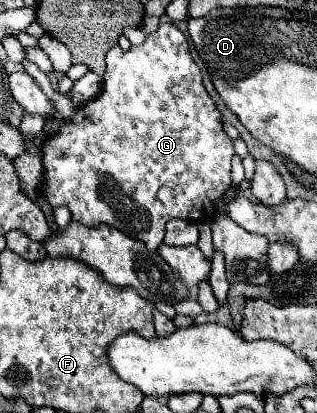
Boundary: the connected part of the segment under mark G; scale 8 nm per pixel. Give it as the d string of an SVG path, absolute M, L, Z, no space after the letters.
M160 22L158 30L148 34L144 44L132 46L130 50L122 50L120 46L114 46L106 54L106 72L103 76L101 93L93 100L87 102L76 110L72 122L68 121L56 136L48 138L42 146L42 166L44 166L44 196L52 206L68 206L72 212L72 218L76 222L82 222L86 226L98 226L100 222L118 228L120 232L142 240L148 250L158 252L160 244L164 242L164 226L168 220L182 218L182 220L209 221L215 215L216 200L232 186L230 180L230 160L234 156L234 144L230 136L224 132L224 120L220 110L216 108L216 102L210 98L202 84L200 68L192 60L186 36L172 24L172 22Z

